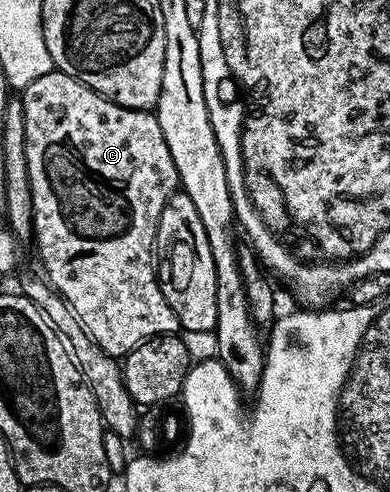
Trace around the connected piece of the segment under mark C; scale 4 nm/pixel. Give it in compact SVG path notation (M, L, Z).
M55 69L46 73L46 77L38 77L38 81L30 81L30 85L23 88L22 98L26 117L26 165L30 173L30 193L34 201L34 244L36 243L40 263L44 266L43 274L48 282L70 305L78 321L88 330L88 336L108 355L123 357L147 339L153 339L156 335L179 332L181 326L178 317L174 317L174 309L166 305L166 297L162 297L160 280L156 277L154 244L160 214L166 201L177 190L180 178L174 169L174 157L170 157L170 149L166 149L166 137L162 137L162 125L158 125L155 114L151 110L135 111L132 107L118 105L104 95L99 95L82 81Z

